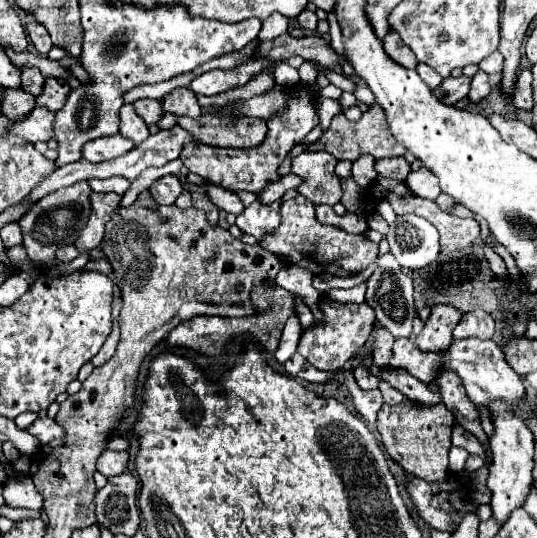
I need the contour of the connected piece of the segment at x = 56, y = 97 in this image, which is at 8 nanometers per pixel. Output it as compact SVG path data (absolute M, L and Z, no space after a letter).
M47 77L41 95L35 97L37 107L47 107L49 111L57 111L65 103L65 95L69 93L69 85L63 79Z

